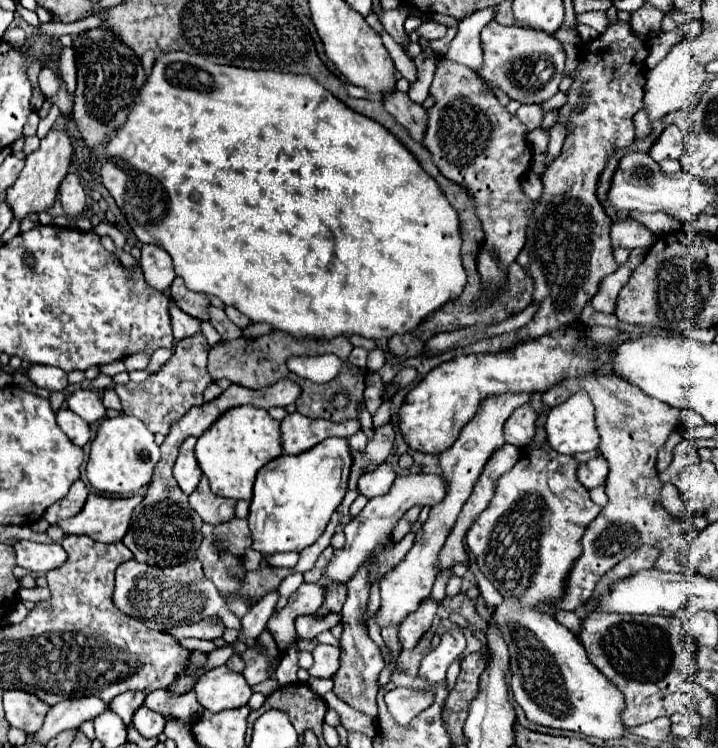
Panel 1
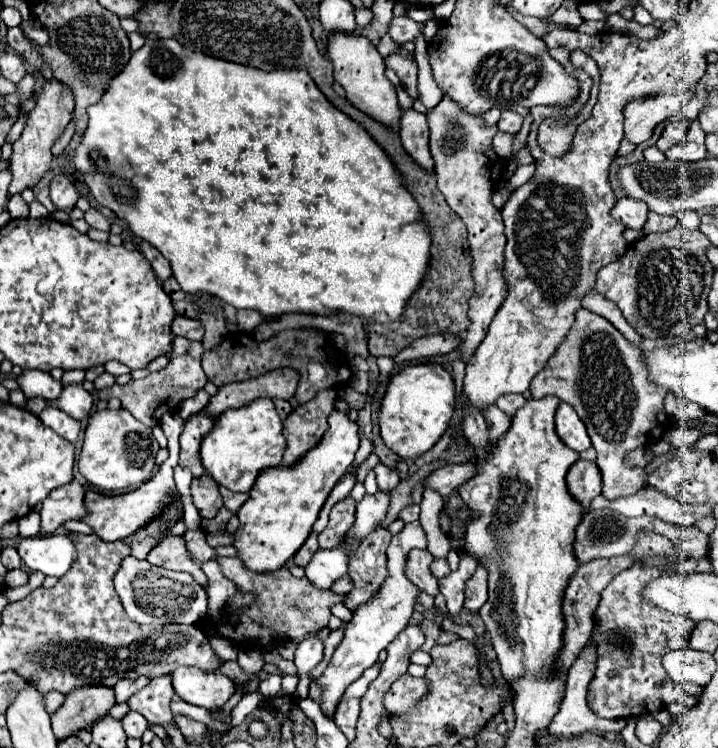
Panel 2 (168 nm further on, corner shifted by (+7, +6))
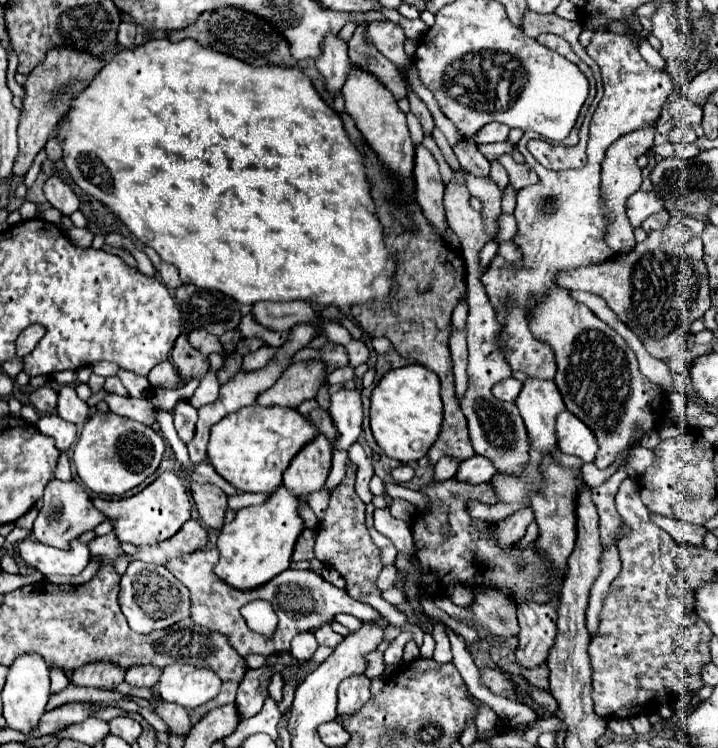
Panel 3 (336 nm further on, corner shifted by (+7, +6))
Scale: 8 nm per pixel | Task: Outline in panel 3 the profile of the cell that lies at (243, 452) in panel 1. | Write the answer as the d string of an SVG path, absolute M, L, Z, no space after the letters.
M251 404L211 428L207 446L209 464L231 486L241 492L273 492L281 484L281 474L289 466L297 450L317 436L317 428L297 410L283 406Z

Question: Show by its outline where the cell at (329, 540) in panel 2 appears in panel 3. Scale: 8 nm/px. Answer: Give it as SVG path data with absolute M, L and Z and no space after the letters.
M349 464L347 476L343 482L333 490L329 508L325 512L323 522L317 526L317 540L315 540L315 558L321 560L323 564L339 570L345 580L347 580L347 592L363 602L373 606L381 618L389 620L389 624L394 626L404 626L409 622L408 616L400 612L391 602L387 602L377 588L377 576L383 570L383 560L381 560L381 550L373 544L369 530L365 526L365 502L355 494L353 488L355 482L355 466Z

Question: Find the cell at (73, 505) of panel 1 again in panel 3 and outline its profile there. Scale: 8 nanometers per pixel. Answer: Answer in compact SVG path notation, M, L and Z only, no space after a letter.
M53 480L47 484L45 488L45 496L43 496L43 508L39 510L39 516L35 520L35 528L33 528L33 536L47 544L47 546L55 546L55 548L69 548L69 542L75 540L79 534L93 530L97 524L101 524L105 520L103 512L99 512L91 498L87 496L87 492L83 490L81 484L77 482L61 482L61 480Z

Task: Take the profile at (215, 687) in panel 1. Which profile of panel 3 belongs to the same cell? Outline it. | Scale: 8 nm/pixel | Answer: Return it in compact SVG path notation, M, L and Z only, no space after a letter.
M171 664L159 680L159 694L165 702L179 704L187 710L207 704L221 692L223 680L209 668Z

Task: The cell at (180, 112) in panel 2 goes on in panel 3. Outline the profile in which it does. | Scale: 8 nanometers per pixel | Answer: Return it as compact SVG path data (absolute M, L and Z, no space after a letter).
M151 40L133 50L121 50L107 66L101 68L89 86L71 102L71 110L67 112L67 118L61 124L57 136L65 140L63 162L73 182L89 196L111 208L111 212L119 216L119 220L137 240L141 240L145 246L151 246L165 262L177 266L185 284L225 292L239 304L255 304L263 300L305 300L341 308L367 304L371 300L387 300L391 294L397 258L393 254L389 256L389 250L385 248L385 232L375 214L371 182L367 180L363 156L349 140L339 114L321 100L311 84L311 78L299 68L249 68L249 64L233 56L203 48L195 40Z

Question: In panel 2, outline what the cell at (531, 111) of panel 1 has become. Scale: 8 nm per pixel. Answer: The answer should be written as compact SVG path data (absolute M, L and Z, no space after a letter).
M503 110L503 112L501 112L501 120L499 120L497 128L499 128L501 132L517 134L517 132L519 132L519 128L521 128L521 124L523 124L523 116L521 116L521 114L517 114L515 110Z

